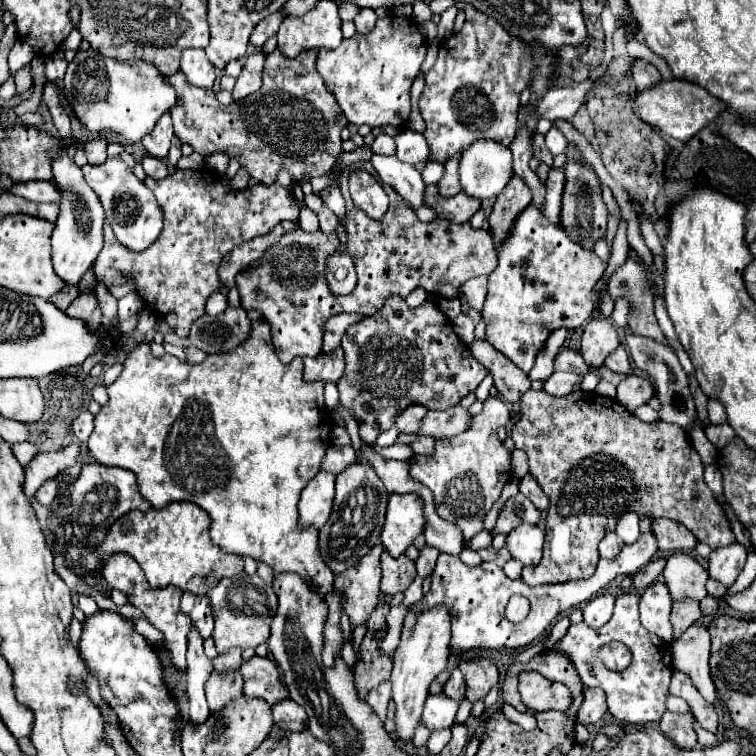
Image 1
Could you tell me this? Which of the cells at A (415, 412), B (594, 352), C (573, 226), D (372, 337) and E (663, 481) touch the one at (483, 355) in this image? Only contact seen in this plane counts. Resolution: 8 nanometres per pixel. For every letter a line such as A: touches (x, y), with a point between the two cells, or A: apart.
A: apart
B: apart
C: apart
D: touches (479, 360)
E: touches (523, 394)

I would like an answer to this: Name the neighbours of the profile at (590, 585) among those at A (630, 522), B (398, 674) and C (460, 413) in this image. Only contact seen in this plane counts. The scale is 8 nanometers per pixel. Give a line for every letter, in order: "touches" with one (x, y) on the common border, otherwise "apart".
A: touches (634, 541)
B: touches (450, 619)
C: apart

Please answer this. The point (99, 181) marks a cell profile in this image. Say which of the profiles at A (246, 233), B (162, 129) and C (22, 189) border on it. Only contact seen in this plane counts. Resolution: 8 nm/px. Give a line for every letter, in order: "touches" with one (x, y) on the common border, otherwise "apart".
A: touches (159, 232)
B: apart
C: apart

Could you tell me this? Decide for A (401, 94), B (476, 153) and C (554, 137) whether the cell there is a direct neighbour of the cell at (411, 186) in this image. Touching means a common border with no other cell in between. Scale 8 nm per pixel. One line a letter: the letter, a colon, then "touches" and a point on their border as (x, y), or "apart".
A: apart
B: apart
C: apart

